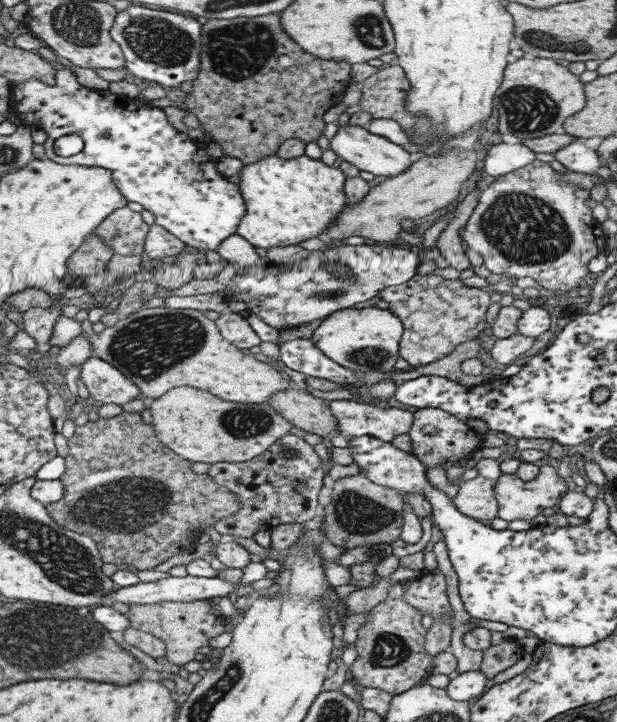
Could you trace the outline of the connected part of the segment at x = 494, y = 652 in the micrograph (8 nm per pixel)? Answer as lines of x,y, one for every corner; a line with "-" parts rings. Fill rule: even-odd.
505,639
499,644
491,644
490,648
484,651
484,660
479,671
489,679
493,679
494,675
516,664
525,654
516,640

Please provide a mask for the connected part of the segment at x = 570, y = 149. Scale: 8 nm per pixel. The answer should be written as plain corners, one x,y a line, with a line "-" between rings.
577,138
566,148
554,152
554,158
563,164
569,171
577,171
584,174
595,174
601,167
598,152
592,150
586,140

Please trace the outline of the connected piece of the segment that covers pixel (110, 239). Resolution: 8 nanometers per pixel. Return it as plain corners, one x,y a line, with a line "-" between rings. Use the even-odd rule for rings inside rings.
126,206
110,213
92,233
100,236
104,246
115,254
135,256
143,252
148,231
149,225
144,223
142,215

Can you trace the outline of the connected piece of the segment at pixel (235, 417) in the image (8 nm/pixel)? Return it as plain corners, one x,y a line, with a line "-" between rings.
174,388
150,404
158,440
190,462
246,462
268,450
290,432
292,424
267,402
230,402
196,388

